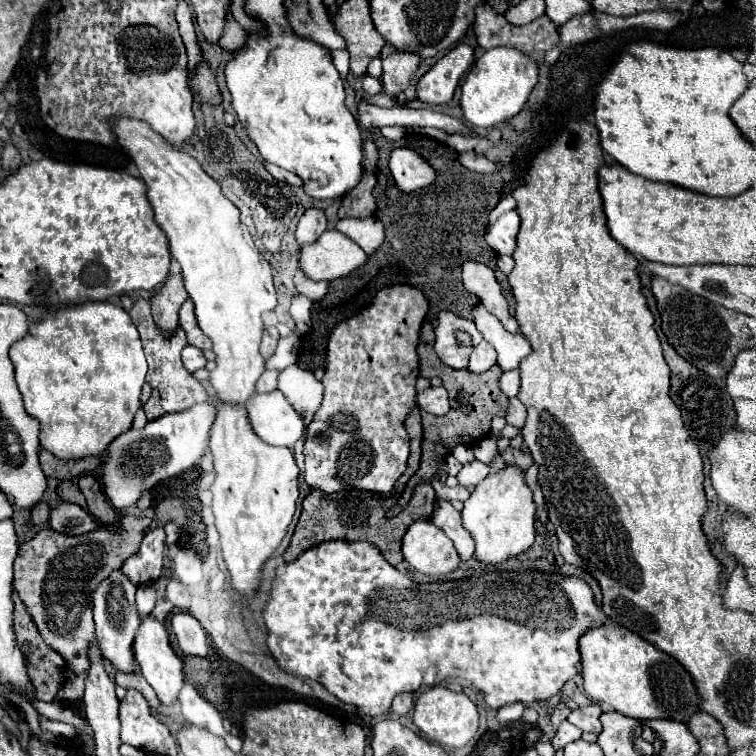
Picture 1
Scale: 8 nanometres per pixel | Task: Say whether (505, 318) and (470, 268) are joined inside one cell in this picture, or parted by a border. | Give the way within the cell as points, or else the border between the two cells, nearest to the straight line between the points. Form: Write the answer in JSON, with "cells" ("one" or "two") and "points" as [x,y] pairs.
{"cells":"one","points":[[488,296]]}

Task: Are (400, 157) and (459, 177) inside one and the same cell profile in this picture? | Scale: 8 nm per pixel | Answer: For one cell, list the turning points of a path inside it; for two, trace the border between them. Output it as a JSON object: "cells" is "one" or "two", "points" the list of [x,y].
{"cells":"two","points":[[414,191],[422,187],[429,187],[434,182],[434,168],[420,155],[420,153],[415,152],[415,150],[413,149],[405,148]]}

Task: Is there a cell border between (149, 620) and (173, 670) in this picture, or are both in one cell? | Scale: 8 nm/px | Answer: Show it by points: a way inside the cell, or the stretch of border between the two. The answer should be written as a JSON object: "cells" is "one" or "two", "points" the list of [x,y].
{"cells":"one","points":[[151,645]]}

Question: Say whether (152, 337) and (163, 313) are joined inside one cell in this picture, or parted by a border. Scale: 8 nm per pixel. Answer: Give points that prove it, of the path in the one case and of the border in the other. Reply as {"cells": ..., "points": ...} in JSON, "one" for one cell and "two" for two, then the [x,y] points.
{"cells":"two","points":[[150,300],[153,318],[156,320],[157,326],[160,329],[164,329],[166,333],[170,333],[171,330],[177,329],[177,326],[179,325]]}

